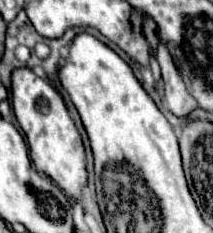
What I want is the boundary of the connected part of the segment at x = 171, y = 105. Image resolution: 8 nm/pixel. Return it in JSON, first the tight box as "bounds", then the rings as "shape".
{"bounds":[157,41,197,117],"shape":[[[159,41],[157,45],[157,61],[161,65],[161,75],[163,75],[163,91],[165,91],[165,107],[175,113],[177,117],[187,117],[191,109],[197,107],[195,99],[191,97],[191,93],[187,91],[179,69],[175,67],[175,61],[171,59],[171,53],[167,51],[167,47],[163,47],[163,43]]]}

